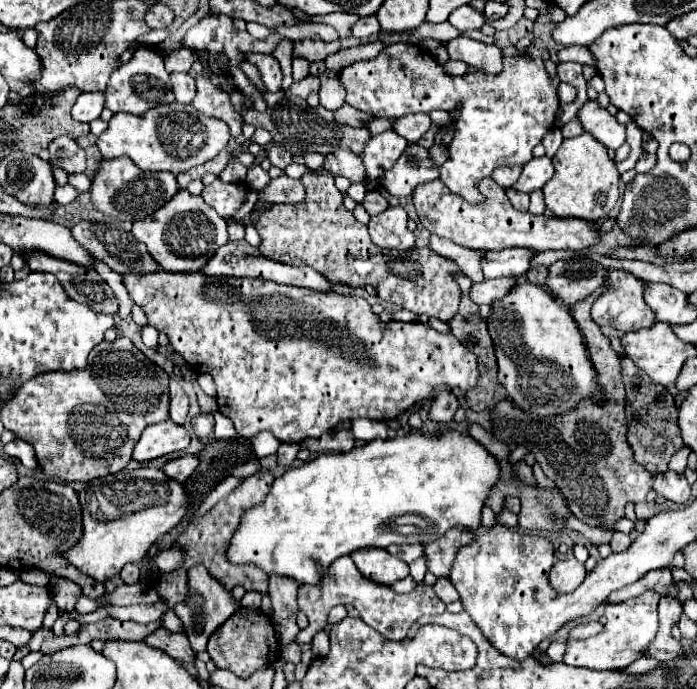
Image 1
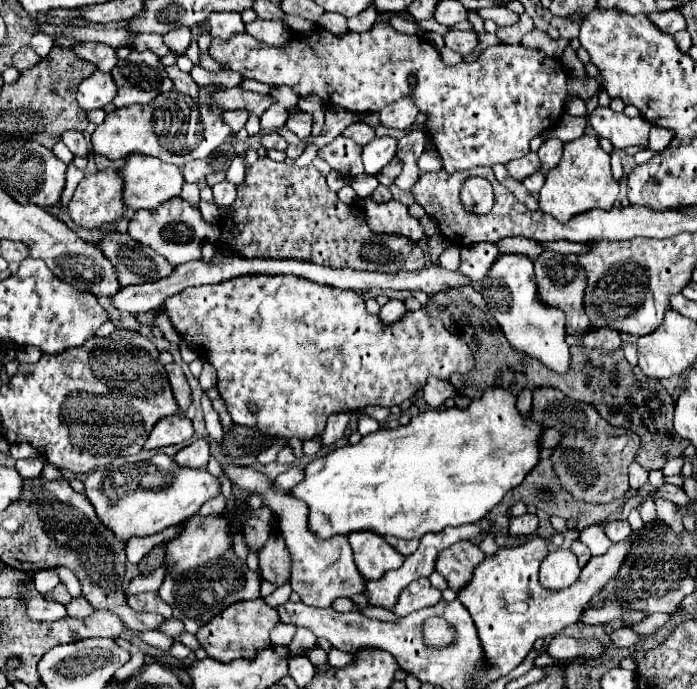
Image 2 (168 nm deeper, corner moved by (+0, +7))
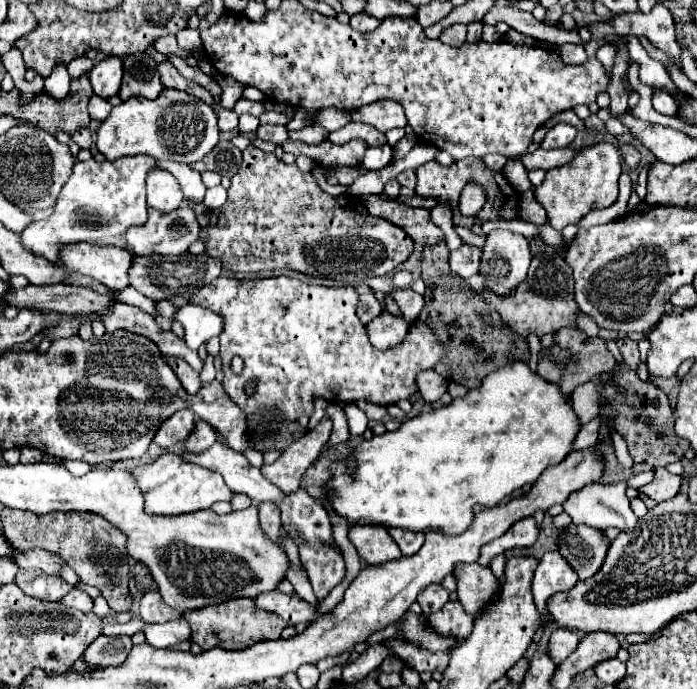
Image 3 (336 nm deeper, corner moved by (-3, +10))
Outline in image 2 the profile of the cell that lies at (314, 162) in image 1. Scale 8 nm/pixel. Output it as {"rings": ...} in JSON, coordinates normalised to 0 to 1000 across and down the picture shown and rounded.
{"rings":[[[426,163],[423,168],[418,168],[418,171],[412,174],[412,183],[415,183],[415,189],[420,189],[420,192],[435,203],[438,197],[446,194],[449,168],[440,165],[440,163]]]}

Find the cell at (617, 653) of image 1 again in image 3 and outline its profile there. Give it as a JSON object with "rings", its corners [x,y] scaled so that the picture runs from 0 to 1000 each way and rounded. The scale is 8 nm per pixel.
{"rings":[[[798,913],[792,922],[789,922],[789,933],[786,933],[786,951],[792,956],[795,965],[803,965],[812,959],[812,954],[825,945],[831,935],[831,926],[824,916],[818,913]]]}

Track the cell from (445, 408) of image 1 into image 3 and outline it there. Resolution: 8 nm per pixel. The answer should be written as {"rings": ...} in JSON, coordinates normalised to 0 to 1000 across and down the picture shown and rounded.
{"rings":[[[603,538],[597,547],[597,556],[603,562],[603,573],[608,576],[608,582],[623,585],[628,582],[640,567],[643,567],[643,553],[637,547],[631,547],[626,538]]]}

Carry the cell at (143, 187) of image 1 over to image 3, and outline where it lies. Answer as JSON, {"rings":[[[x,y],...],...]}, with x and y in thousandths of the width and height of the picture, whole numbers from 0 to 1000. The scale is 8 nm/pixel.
{"rings":[[[227,242],[215,245],[209,257],[209,274],[212,274],[212,298],[232,309],[244,309],[247,303],[255,303],[264,286],[253,257],[238,245],[227,245]]]}

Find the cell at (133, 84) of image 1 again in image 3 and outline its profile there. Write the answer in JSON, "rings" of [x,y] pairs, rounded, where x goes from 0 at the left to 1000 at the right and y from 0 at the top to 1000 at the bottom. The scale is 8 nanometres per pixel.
{"rings":[[[192,77],[189,83],[178,83],[178,115],[172,126],[172,144],[181,147],[192,138],[224,144],[235,129],[227,106],[224,89],[209,77]]]}

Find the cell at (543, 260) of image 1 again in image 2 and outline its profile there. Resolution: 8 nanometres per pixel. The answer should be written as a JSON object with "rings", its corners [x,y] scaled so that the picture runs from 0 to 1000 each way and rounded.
{"rings":[[[725,345],[713,351],[713,360],[722,366],[739,366],[739,369],[750,369],[759,372],[762,377],[770,374],[770,369],[776,369],[776,354],[765,351],[765,348],[753,348],[753,345]]]}

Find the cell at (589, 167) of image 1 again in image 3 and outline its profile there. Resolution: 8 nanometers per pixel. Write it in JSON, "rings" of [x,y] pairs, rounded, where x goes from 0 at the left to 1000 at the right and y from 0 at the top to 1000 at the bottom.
{"rings":[[[855,208],[835,213],[826,228],[798,245],[783,248],[783,260],[766,274],[769,292],[775,292],[786,309],[786,321],[795,332],[806,335],[812,327],[829,324],[849,303],[867,303],[887,289],[887,257],[890,257],[890,222],[878,208]]]}

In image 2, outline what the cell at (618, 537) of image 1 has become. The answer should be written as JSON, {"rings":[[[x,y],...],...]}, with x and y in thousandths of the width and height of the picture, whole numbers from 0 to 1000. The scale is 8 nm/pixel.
{"rings":[[[882,755],[882,758],[874,758],[874,761],[868,763],[868,775],[874,778],[877,787],[891,787],[891,784],[897,784],[905,772],[908,772],[908,769],[905,769],[905,763],[902,763],[900,755],[894,755],[894,758]]]}

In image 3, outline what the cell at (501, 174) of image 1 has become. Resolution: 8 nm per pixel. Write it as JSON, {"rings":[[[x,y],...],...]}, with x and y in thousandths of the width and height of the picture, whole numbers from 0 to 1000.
{"rings":[[[769,216],[766,222],[758,222],[752,228],[746,228],[746,234],[752,237],[752,242],[760,245],[795,245],[803,239],[812,239],[821,228],[826,225],[826,219],[821,216],[795,216],[795,219],[783,219],[783,216]]]}

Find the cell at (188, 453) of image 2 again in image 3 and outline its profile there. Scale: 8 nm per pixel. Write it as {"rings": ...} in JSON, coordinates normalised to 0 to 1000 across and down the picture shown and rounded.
{"rings":[[[287,611],[278,620],[278,626],[270,634],[270,640],[267,640],[267,655],[270,657],[293,657],[307,643],[310,643],[310,626],[307,626],[307,620],[301,620],[296,611]]]}

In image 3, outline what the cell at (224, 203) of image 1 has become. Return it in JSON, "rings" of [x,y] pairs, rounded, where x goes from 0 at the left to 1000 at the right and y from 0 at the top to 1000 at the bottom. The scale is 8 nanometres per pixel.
{"rings":[[[319,269],[313,271],[304,271],[296,277],[296,286],[293,286],[293,298],[301,303],[301,306],[310,306],[321,298],[324,292],[324,274]]]}

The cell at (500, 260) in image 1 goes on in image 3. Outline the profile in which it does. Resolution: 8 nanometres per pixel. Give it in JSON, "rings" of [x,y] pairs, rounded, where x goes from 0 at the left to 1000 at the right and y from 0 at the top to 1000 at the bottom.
{"rings":[[[663,356],[657,364],[646,367],[646,388],[663,405],[674,405],[677,399],[686,396],[689,376],[692,376],[692,361],[677,356]]]}

